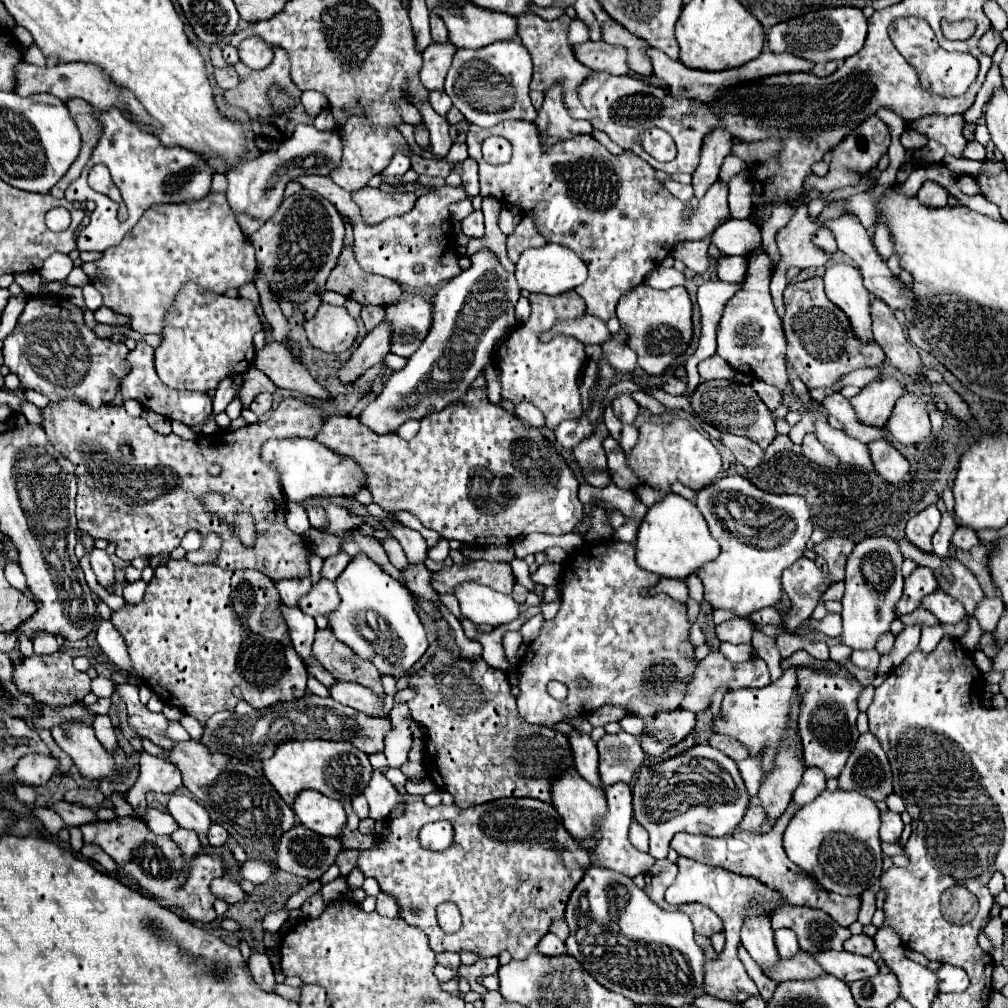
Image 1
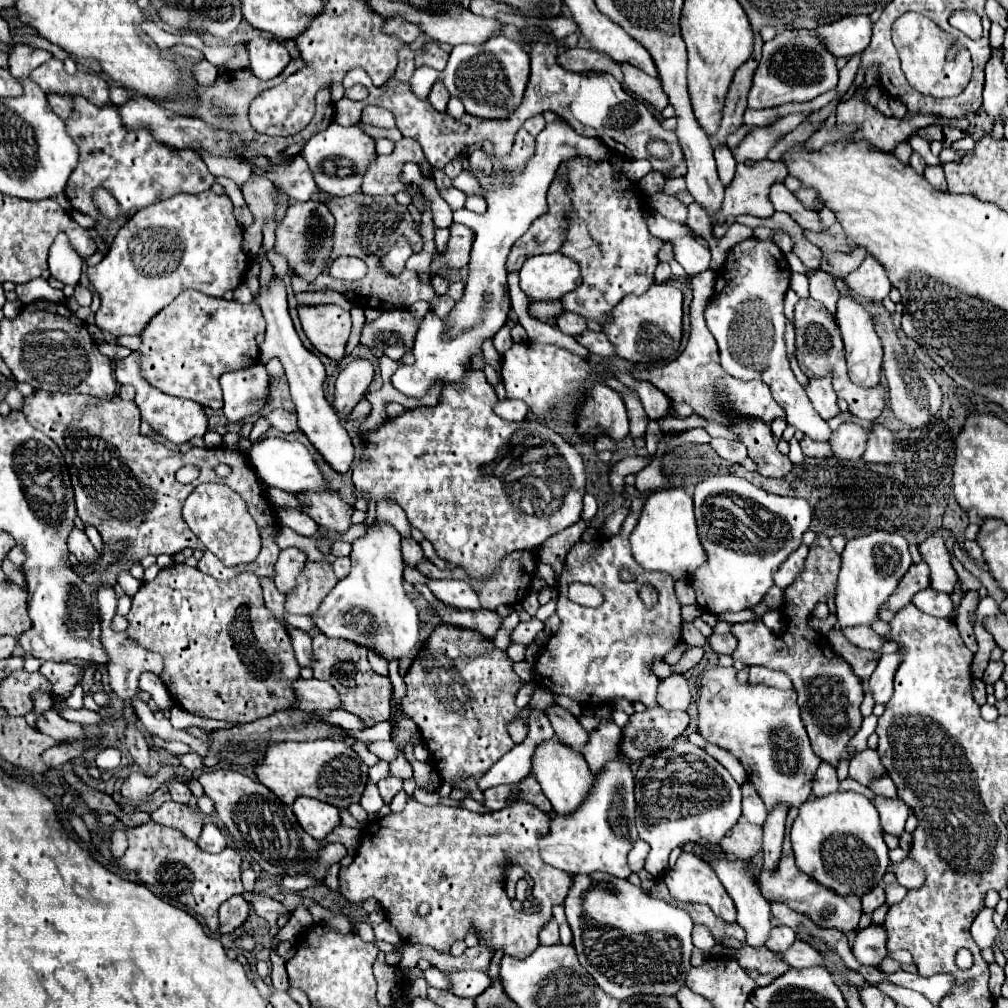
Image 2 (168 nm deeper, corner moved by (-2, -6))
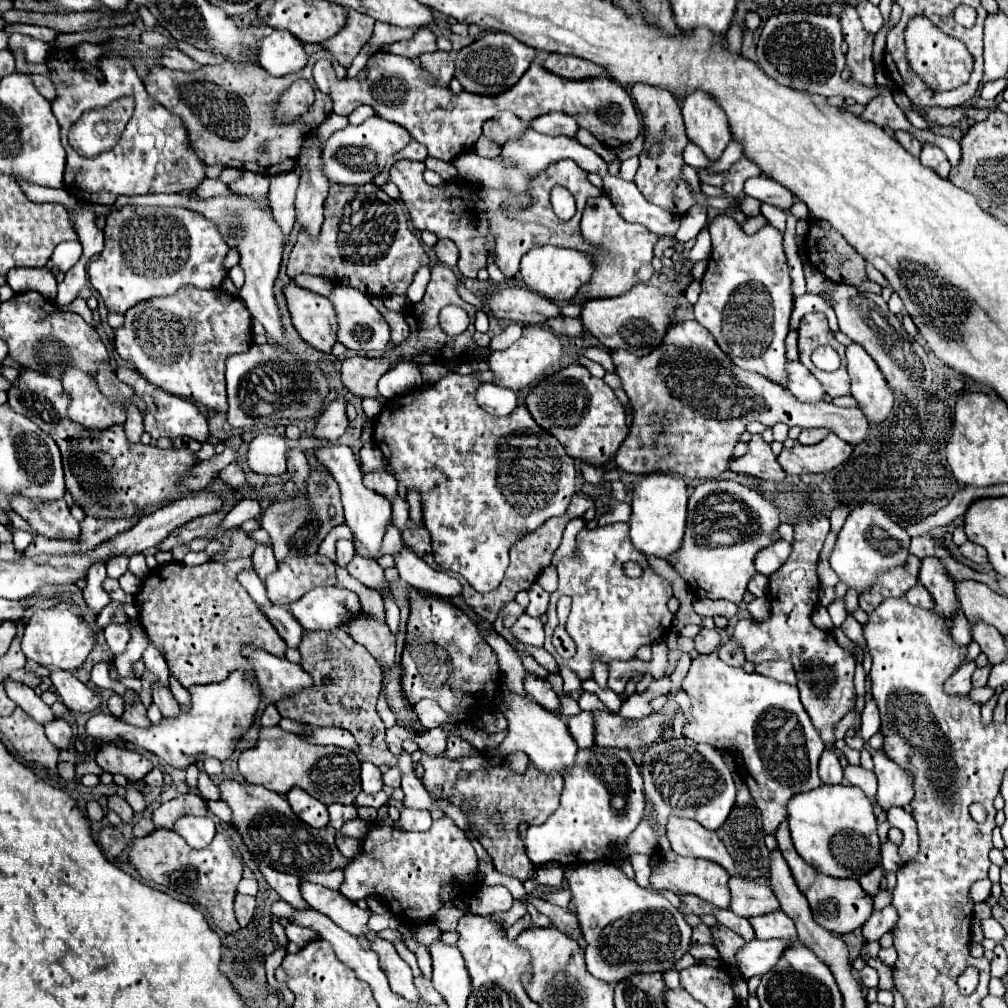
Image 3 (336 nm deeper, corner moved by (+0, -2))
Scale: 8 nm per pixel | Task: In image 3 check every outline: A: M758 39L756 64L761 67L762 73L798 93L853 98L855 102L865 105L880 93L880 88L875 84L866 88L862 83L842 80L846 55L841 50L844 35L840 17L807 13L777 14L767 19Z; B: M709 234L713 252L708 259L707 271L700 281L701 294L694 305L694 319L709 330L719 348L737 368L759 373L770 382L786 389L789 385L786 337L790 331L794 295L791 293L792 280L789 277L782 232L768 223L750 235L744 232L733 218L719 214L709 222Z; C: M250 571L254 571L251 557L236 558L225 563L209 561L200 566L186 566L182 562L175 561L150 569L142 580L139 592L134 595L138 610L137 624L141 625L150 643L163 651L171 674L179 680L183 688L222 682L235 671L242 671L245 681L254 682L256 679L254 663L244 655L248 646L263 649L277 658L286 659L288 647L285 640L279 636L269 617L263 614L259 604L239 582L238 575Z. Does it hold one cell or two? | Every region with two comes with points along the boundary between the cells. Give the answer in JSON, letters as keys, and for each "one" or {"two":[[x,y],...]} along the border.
{"A":"one","B":"one","C":"one"}

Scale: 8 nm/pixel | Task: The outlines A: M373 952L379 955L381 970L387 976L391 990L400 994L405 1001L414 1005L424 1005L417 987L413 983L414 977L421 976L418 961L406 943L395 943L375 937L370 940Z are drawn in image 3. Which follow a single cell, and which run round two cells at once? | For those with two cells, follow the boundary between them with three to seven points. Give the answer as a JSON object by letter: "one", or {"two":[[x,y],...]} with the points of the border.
{"A":{"two":[[394,944],[396,953],[409,967],[414,976]]}}

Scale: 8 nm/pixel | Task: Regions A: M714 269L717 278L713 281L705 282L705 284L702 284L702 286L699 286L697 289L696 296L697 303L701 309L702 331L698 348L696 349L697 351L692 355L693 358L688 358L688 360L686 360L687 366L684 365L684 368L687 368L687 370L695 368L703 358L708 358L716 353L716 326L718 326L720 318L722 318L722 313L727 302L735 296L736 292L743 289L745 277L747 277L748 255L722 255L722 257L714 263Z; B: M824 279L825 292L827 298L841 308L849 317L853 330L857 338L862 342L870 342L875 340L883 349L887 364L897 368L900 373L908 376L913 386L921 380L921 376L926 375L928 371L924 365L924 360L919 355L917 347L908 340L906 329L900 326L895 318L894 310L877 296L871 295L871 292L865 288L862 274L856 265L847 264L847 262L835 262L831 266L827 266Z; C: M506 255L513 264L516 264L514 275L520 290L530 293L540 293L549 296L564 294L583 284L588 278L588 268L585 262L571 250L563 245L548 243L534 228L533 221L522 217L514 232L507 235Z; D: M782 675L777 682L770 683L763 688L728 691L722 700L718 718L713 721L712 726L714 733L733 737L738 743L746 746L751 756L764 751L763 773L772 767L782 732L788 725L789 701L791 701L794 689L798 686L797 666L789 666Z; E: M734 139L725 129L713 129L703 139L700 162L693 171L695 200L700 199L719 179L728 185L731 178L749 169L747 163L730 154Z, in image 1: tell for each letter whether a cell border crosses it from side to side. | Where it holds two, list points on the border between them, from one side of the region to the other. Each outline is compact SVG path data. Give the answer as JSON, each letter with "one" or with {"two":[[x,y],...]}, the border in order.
{"A":{"two":[[717,278],[726,282],[743,282]]},"B":{"two":[[872,295],[869,300],[869,314],[871,318],[870,329],[874,339]]},"C":{"two":[[547,243],[540,247],[528,247],[520,254],[516,263]]},"D":"one","E":{"two":[[729,152],[720,164],[718,178]]}}

